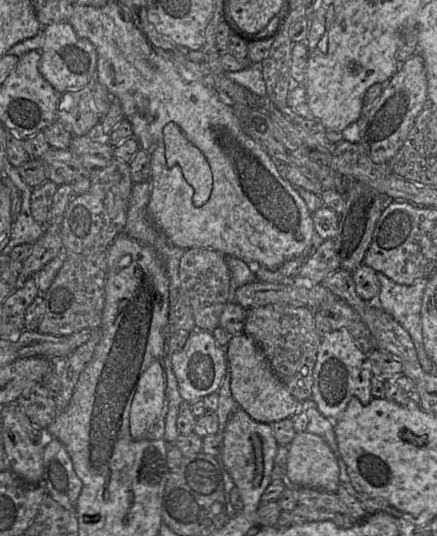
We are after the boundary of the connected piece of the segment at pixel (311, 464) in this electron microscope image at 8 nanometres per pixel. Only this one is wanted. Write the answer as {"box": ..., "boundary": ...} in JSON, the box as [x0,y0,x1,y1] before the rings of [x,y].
{"box":[286,432,339,493],"boundary":[[[296,432],[288,446],[286,481],[293,487],[309,487],[335,493],[339,466],[328,444],[318,435]]]}

